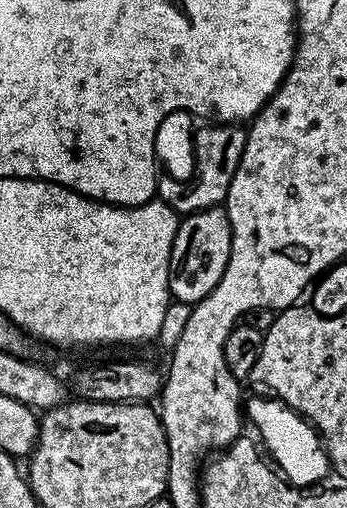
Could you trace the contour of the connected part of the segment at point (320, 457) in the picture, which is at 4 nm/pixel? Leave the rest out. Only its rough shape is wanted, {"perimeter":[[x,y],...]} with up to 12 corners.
{"perimeter":[[247,397],[271,463],[293,486],[330,472],[319,435],[284,401]]}

